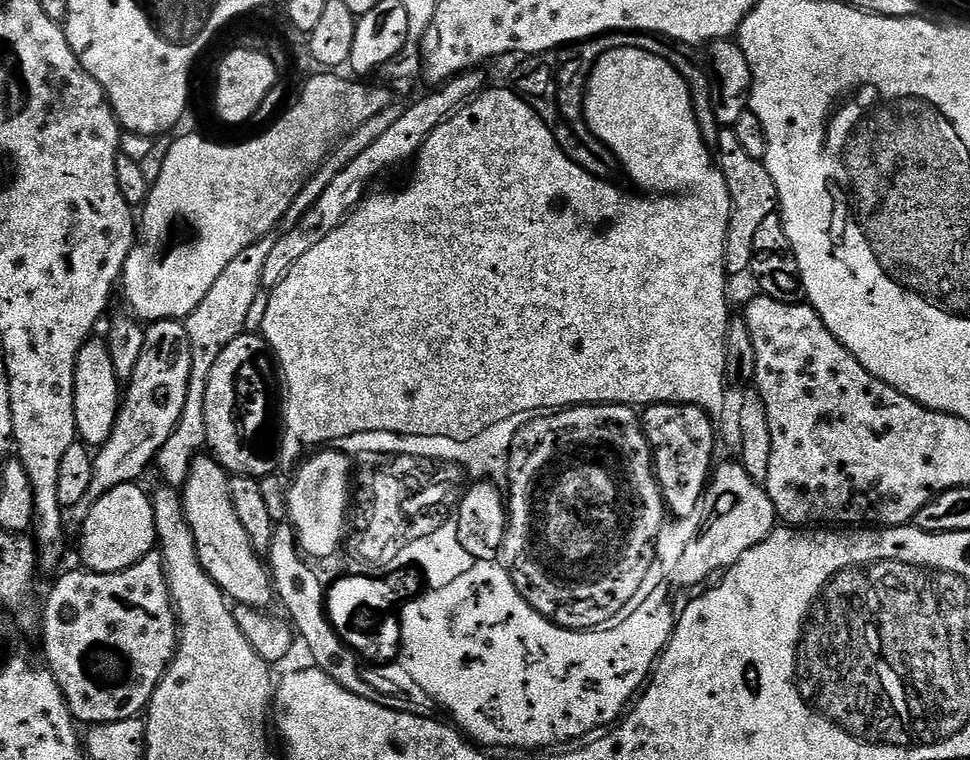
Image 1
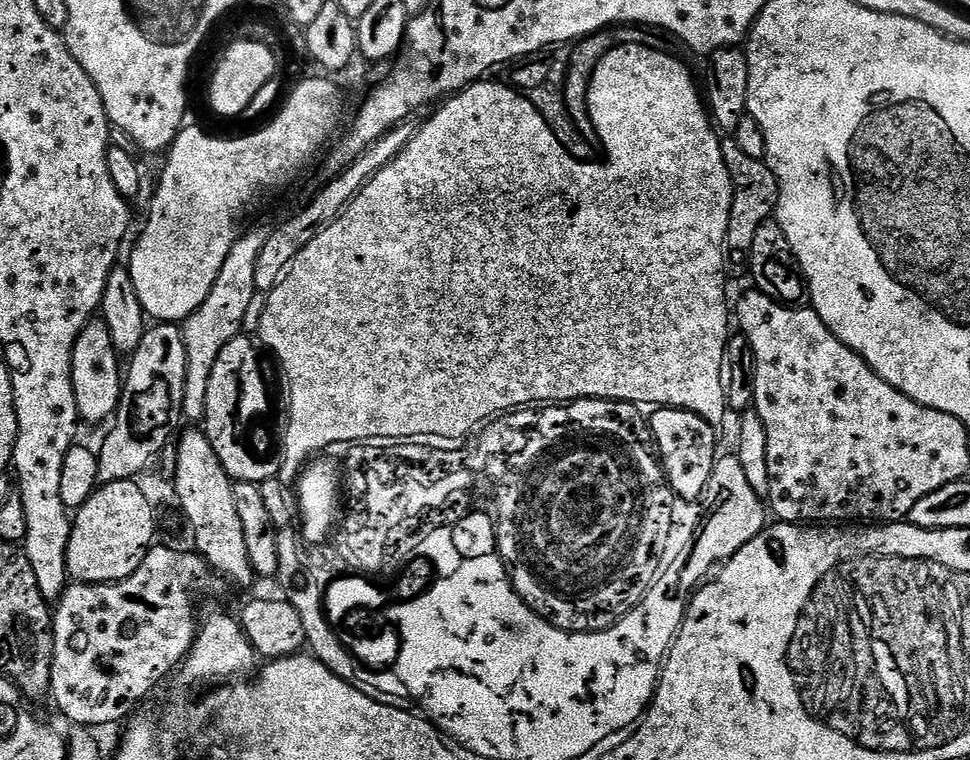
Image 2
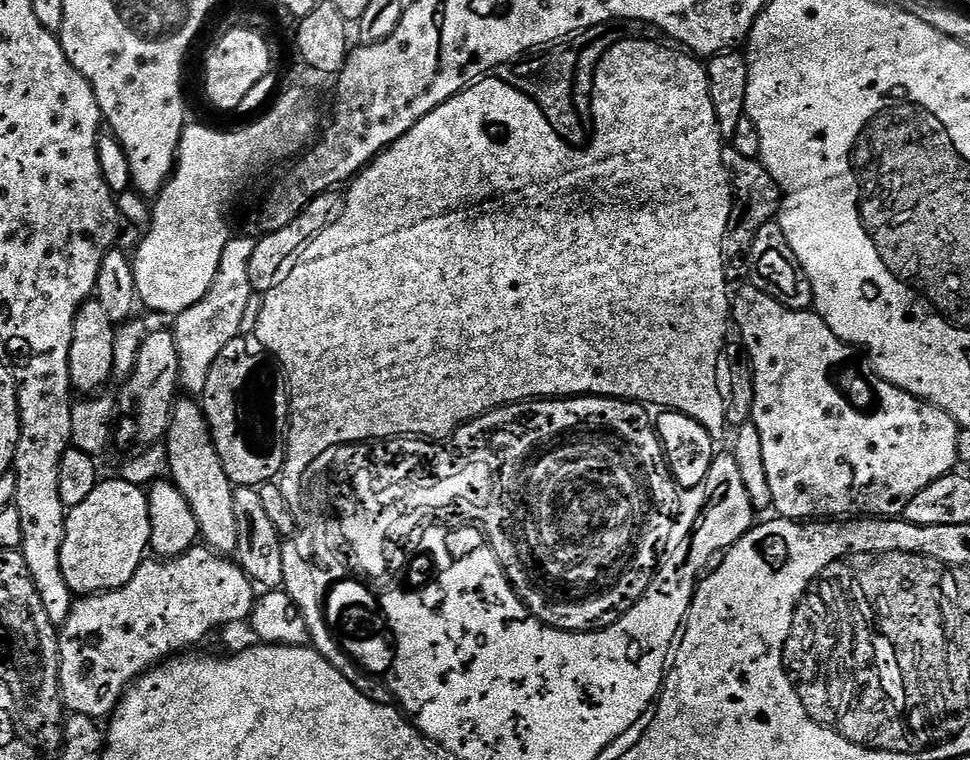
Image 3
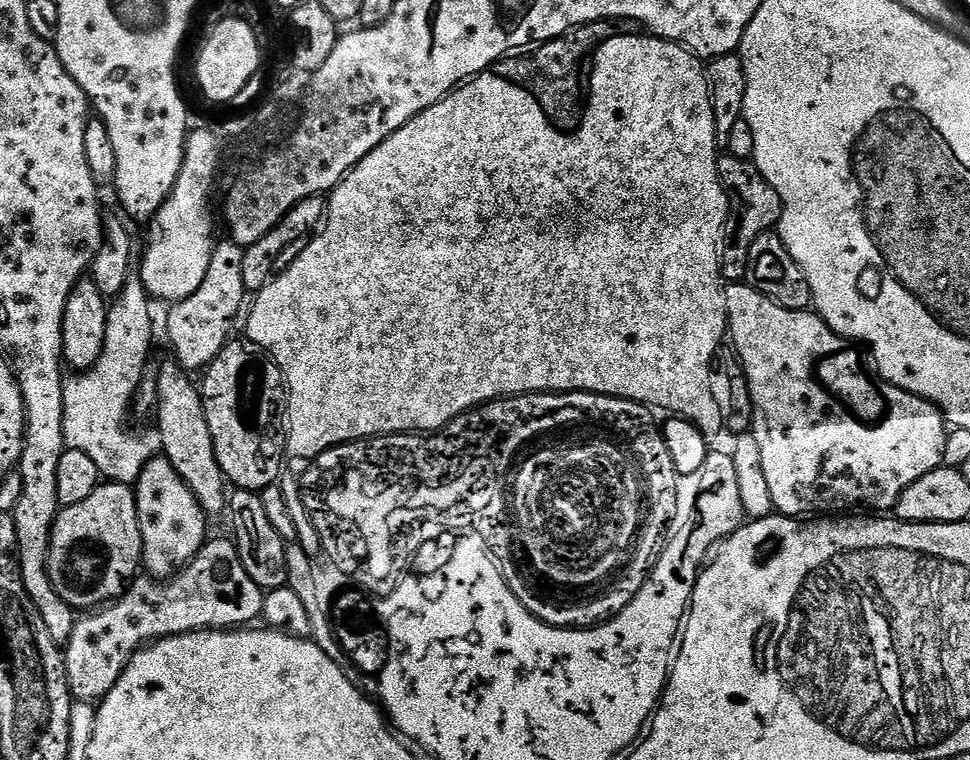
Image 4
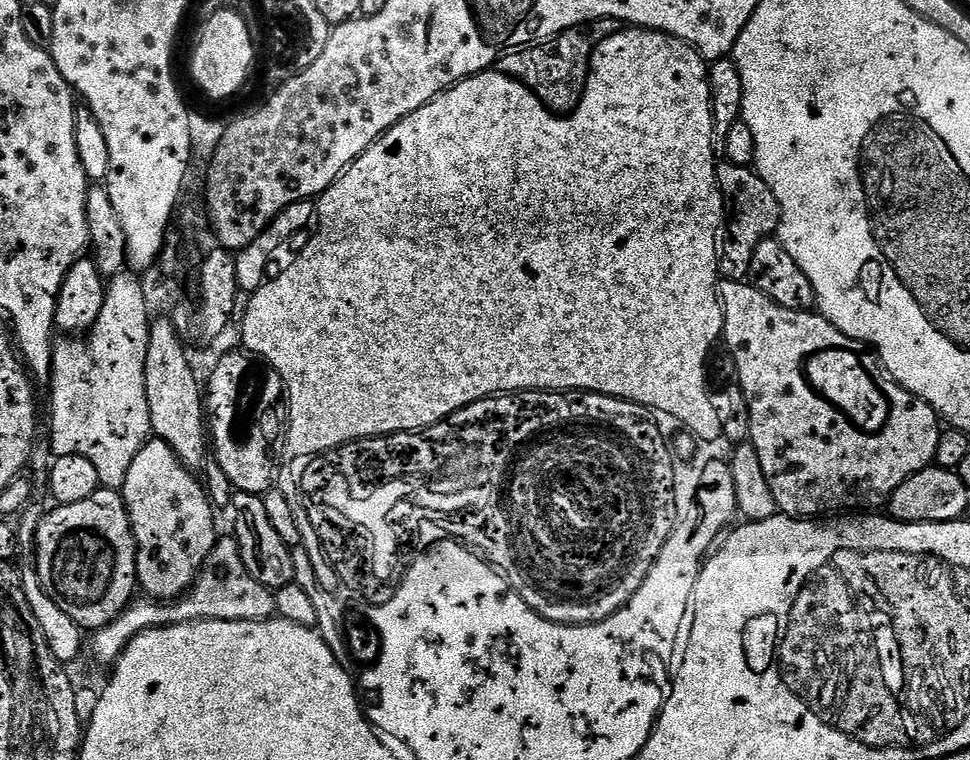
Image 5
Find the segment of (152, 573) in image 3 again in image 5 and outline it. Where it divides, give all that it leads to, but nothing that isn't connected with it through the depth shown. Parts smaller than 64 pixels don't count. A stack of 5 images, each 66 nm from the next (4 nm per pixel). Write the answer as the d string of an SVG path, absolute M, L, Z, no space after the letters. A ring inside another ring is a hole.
M221 535L216 541L214 550L210 550L202 570L196 575L192 587L183 596L167 602L151 598L133 599L121 616L91 633L92 656L100 664L115 665L116 659L124 653L124 647L142 630L195 620L258 622L273 619L276 615L273 589L262 586L262 582L258 582L258 578L254 578L254 574L246 570L246 562L242 562L242 550L235 535Z

